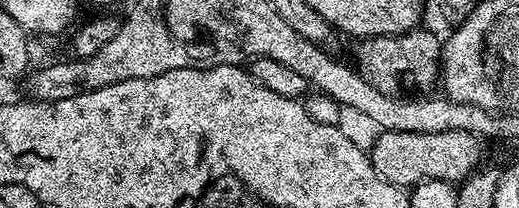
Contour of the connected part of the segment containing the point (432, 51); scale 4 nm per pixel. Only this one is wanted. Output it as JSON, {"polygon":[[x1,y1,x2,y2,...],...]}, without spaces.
{"polygon":[[416,27,410,29,407,33,397,33,390,37,365,37,358,42,355,53,359,56,357,68,359,74,366,81,373,83,377,91,385,91,385,95,394,93,402,94,406,91,411,95,427,95,432,92,431,89,440,84,441,81,441,58,443,55,443,41,431,29]]}

